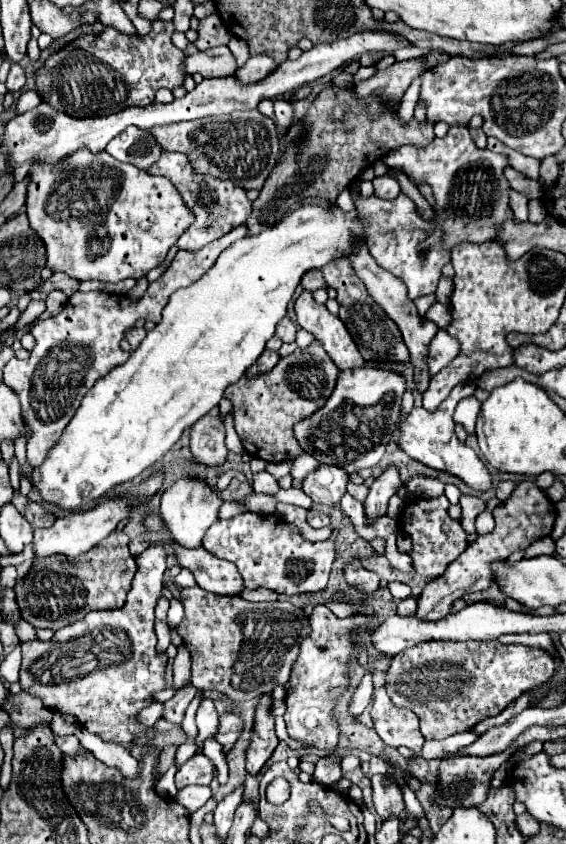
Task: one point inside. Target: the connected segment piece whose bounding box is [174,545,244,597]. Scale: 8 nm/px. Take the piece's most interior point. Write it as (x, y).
(214, 575)

